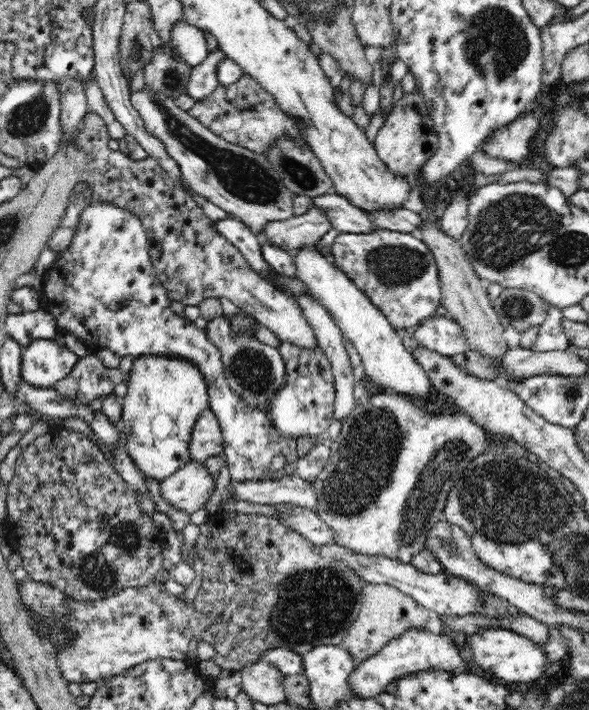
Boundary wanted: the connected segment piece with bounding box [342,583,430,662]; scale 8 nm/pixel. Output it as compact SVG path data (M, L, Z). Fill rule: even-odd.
M366 584L361 602L361 610L342 646L362 662L376 656L386 644L401 635L410 627L425 627L426 620L430 618L430 610L416 602L410 595L404 594L392 586Z

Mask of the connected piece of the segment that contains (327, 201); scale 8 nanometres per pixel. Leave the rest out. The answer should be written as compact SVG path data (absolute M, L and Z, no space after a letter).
M337 193L312 198L313 206L320 207L328 213L331 228L344 234L372 234L379 226L368 213L352 206L350 201Z

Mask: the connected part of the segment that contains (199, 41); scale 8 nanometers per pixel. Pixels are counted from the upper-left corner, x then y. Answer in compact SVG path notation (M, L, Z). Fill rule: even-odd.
M178 22L172 28L172 52L188 66L196 67L209 56L204 40L204 32L187 22Z

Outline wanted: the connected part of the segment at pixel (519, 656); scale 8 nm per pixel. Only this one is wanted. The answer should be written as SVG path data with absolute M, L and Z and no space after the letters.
M480 629L472 633L471 648L474 660L483 673L497 682L532 682L548 672L548 656L543 645L511 630Z

